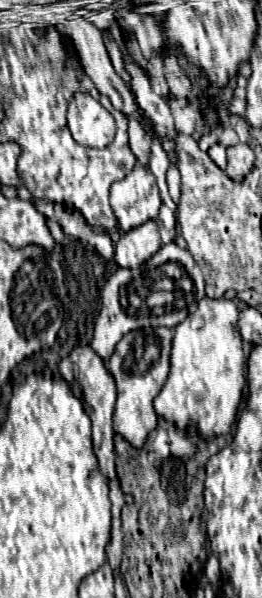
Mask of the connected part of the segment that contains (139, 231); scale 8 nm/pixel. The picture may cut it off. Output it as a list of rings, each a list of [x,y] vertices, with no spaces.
[[[145,222],[125,234],[121,234],[119,242],[115,244],[115,262],[121,268],[137,268],[145,260],[149,260],[161,248],[161,234],[157,224]]]

